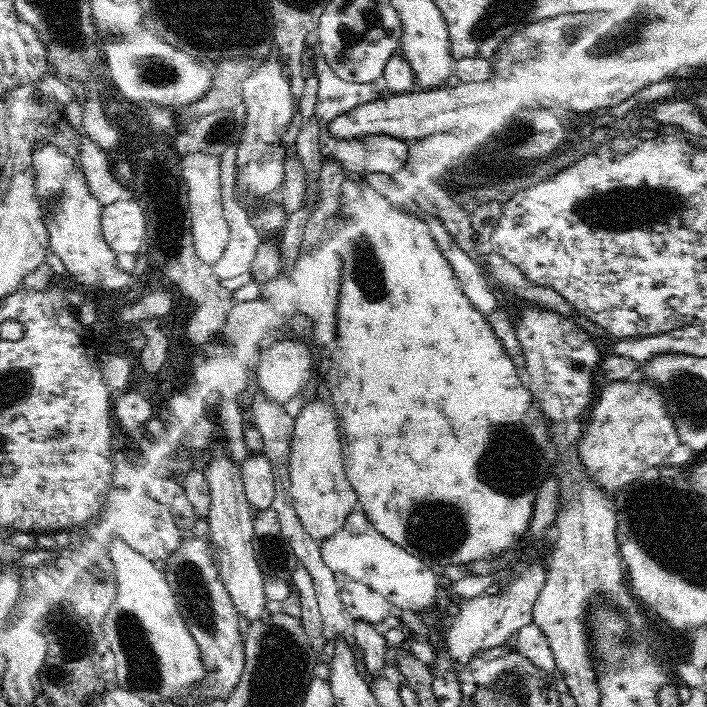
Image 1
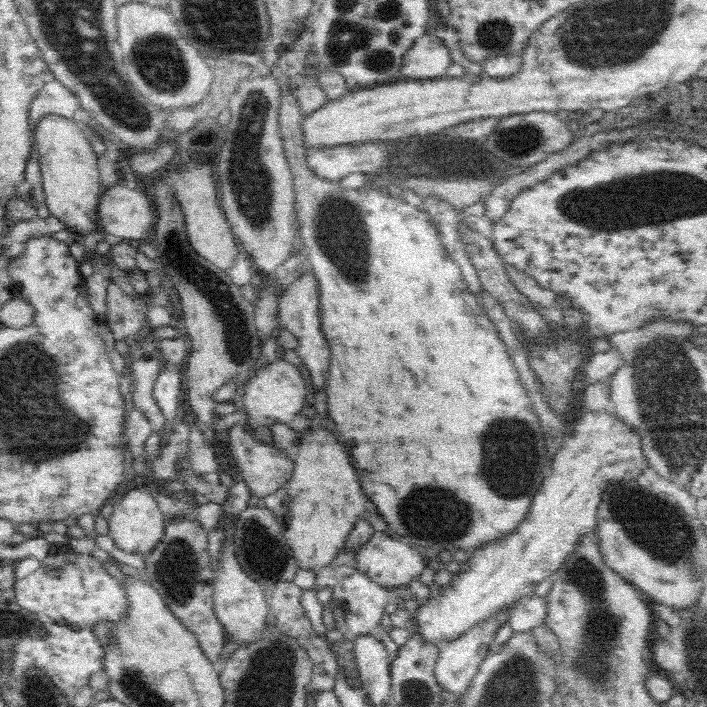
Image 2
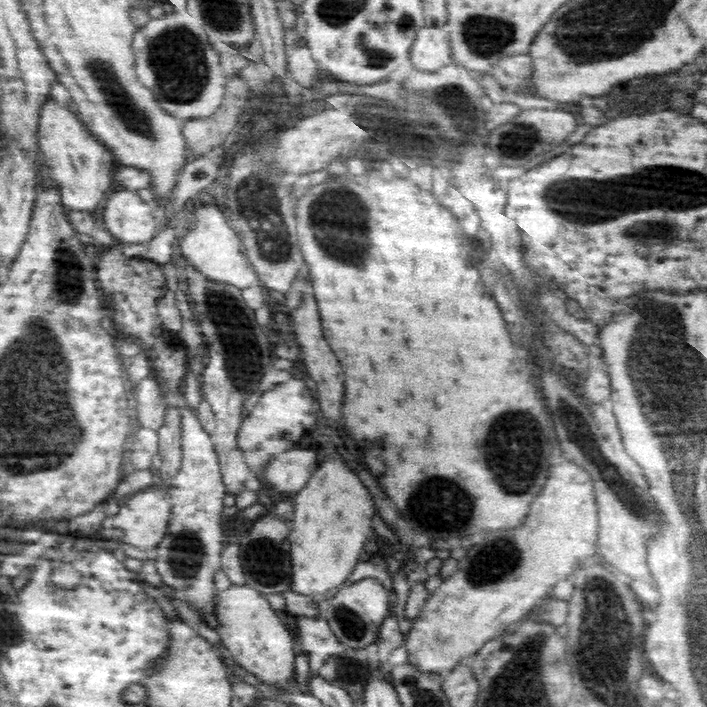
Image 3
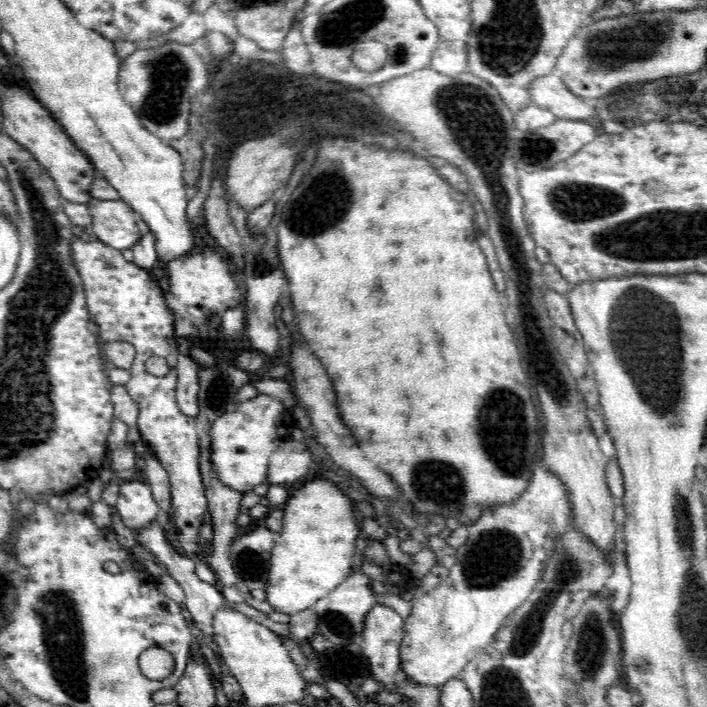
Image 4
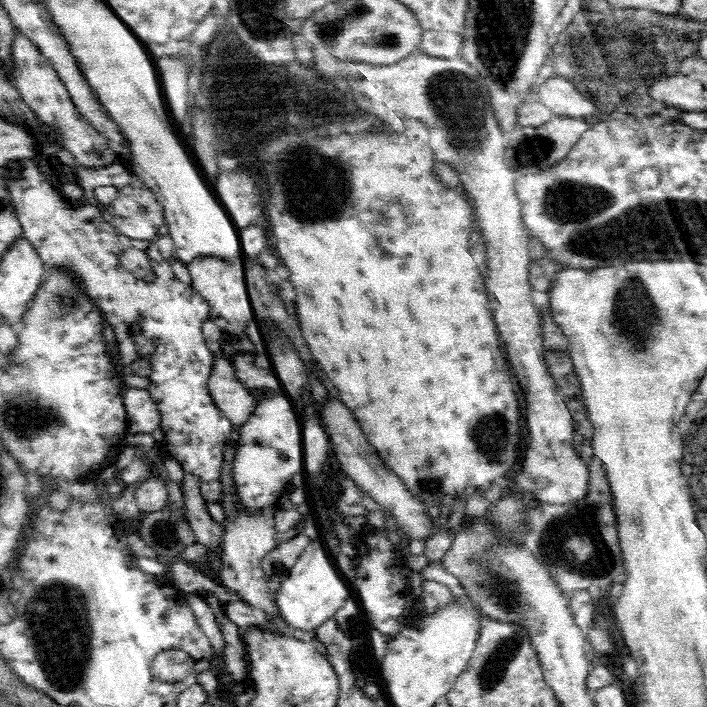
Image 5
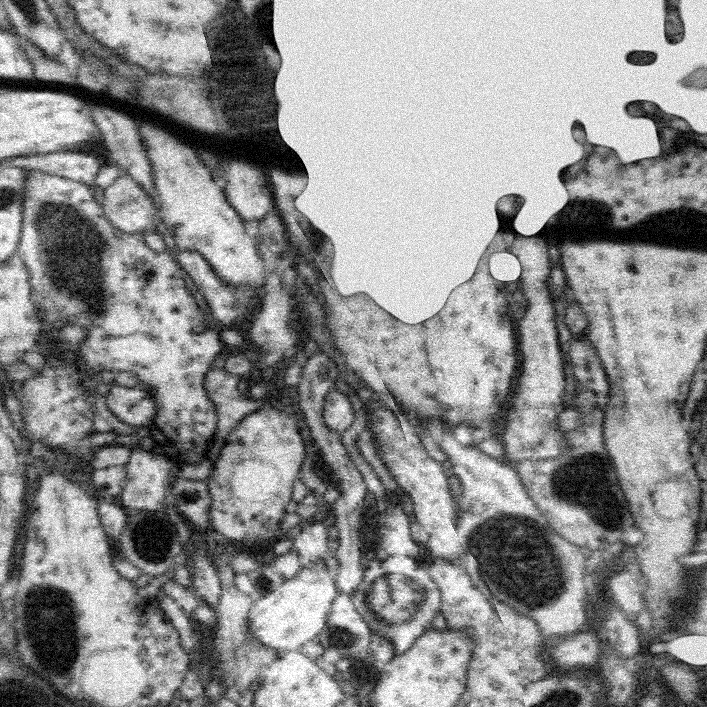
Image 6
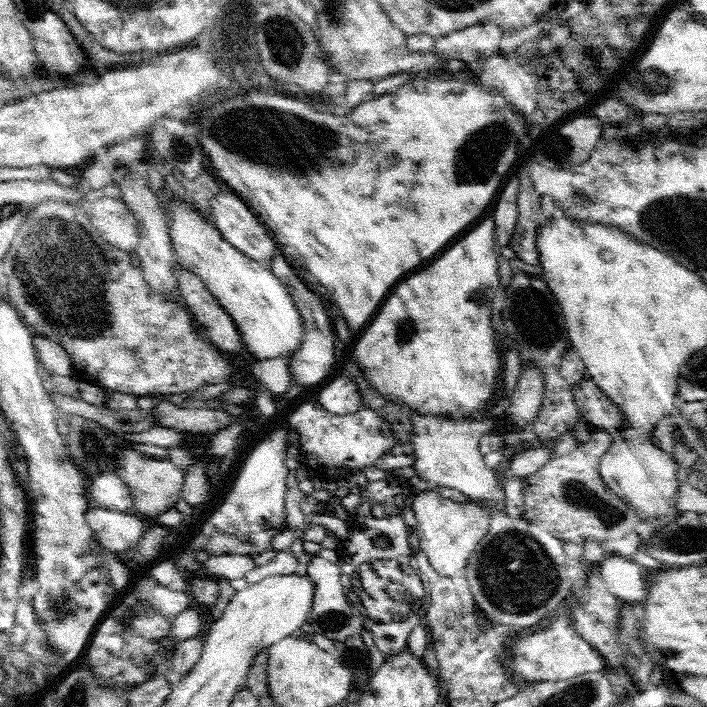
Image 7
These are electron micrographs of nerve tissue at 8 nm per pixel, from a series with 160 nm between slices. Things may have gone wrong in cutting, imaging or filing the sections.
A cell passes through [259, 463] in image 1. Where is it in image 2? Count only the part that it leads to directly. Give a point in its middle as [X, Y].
[265, 469]

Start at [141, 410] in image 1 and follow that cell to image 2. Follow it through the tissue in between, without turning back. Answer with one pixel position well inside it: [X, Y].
[138, 429]

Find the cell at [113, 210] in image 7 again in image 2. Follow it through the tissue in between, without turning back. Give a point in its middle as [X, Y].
[125, 213]

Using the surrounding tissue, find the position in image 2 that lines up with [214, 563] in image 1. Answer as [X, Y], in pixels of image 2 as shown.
[205, 562]

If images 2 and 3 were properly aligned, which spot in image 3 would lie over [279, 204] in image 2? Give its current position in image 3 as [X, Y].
[287, 210]

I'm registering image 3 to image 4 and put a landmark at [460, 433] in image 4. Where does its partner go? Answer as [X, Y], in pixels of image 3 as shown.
[465, 443]

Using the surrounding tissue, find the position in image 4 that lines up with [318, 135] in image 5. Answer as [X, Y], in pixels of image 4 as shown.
[321, 128]

